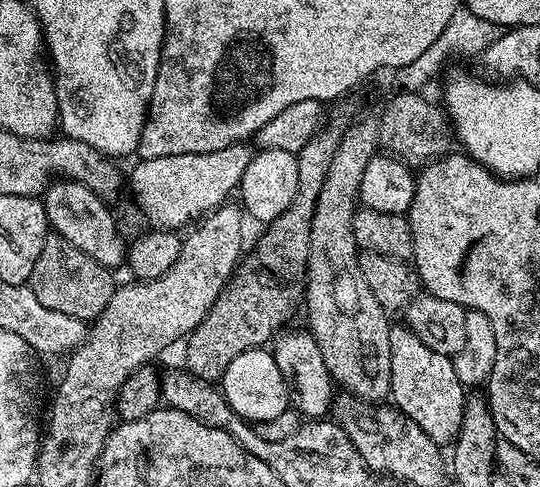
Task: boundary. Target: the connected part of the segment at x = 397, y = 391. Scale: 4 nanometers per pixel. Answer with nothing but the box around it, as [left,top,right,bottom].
[391,326,467,446]

